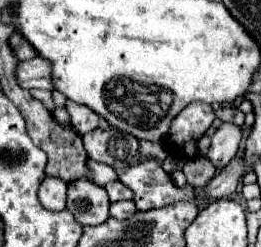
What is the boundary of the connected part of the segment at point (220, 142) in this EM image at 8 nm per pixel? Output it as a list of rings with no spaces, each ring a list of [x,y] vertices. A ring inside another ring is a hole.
[[[223,123],[215,135],[211,137],[211,147],[207,151],[207,159],[215,165],[215,169],[223,169],[237,153],[241,141],[241,129],[233,123]]]

